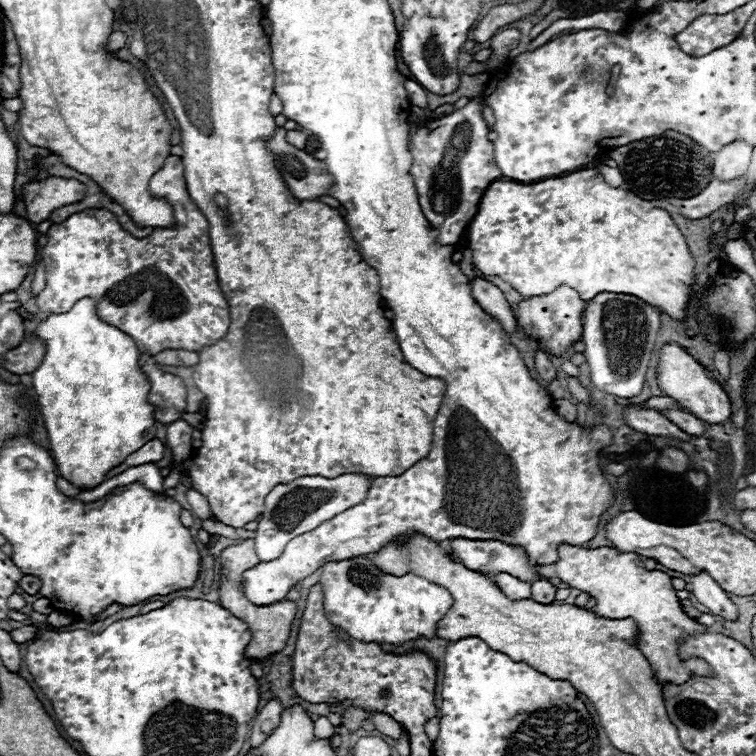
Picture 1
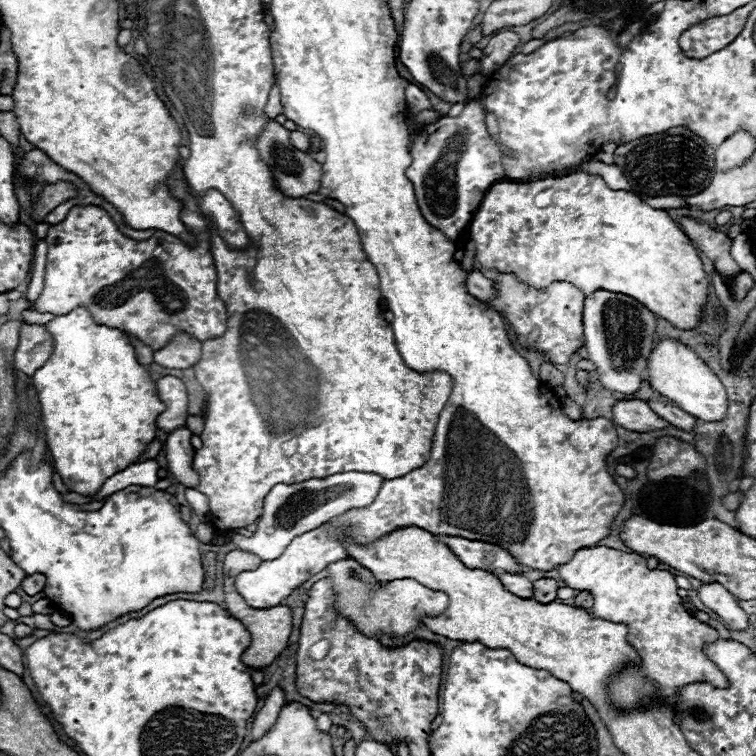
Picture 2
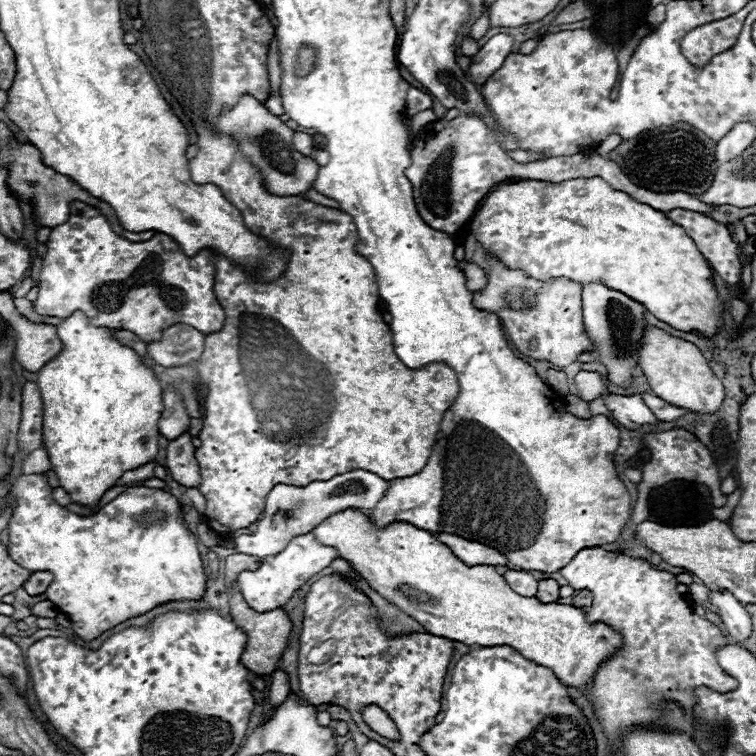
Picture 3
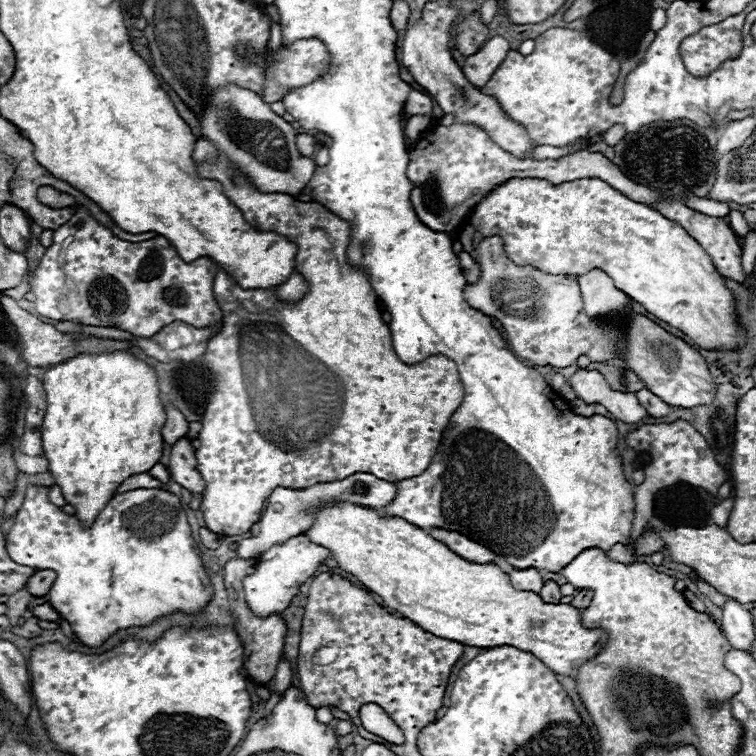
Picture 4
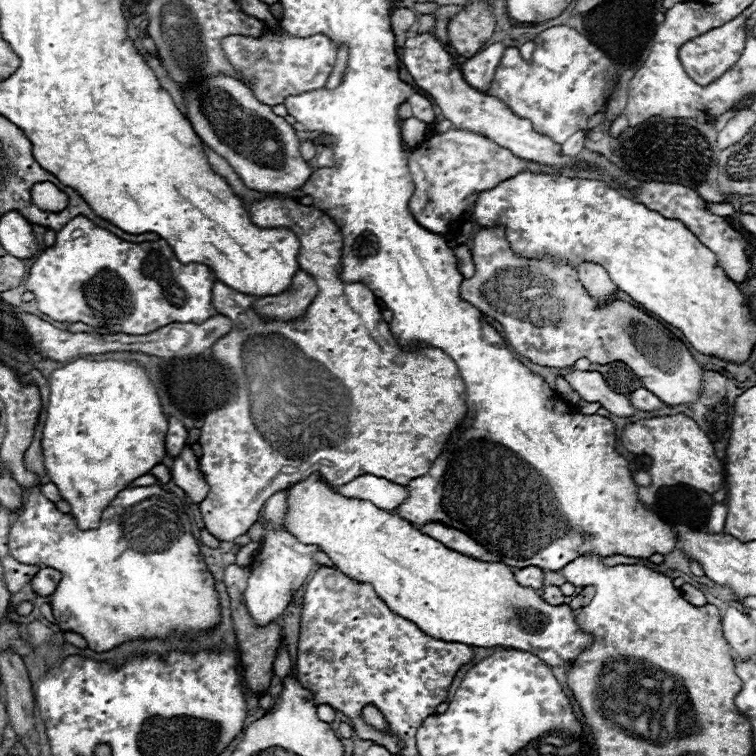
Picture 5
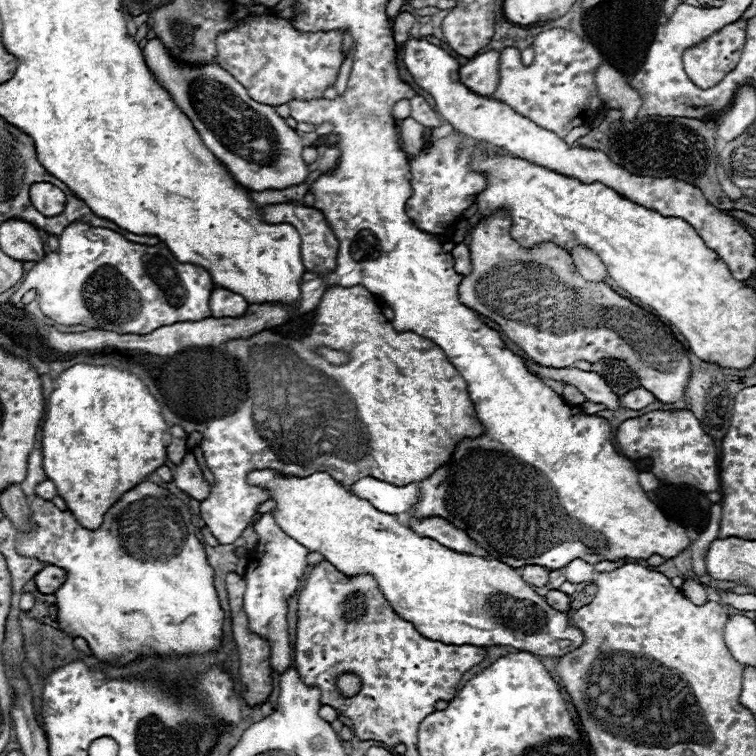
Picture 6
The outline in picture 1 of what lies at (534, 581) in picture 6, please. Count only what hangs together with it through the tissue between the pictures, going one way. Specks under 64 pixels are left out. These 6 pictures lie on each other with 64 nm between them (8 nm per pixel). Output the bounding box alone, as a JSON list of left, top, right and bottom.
[494,572,532,600]

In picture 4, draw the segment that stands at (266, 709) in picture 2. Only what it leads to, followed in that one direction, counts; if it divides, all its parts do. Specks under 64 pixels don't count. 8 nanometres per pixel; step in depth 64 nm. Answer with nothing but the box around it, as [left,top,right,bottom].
[274,660,292,694]

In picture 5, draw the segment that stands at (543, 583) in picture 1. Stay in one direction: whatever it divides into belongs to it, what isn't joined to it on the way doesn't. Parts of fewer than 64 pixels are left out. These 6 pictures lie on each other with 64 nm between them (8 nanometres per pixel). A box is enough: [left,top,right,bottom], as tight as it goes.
[542,586,566,606]

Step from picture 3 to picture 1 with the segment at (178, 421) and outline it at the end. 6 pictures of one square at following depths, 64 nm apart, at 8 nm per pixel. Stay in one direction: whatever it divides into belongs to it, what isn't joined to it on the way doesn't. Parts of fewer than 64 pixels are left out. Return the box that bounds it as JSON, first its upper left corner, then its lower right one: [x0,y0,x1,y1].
[138,354,186,424]

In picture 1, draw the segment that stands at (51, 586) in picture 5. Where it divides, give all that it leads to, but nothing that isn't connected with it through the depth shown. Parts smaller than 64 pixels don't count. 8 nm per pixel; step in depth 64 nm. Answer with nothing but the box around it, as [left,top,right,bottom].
[20,576,42,594]

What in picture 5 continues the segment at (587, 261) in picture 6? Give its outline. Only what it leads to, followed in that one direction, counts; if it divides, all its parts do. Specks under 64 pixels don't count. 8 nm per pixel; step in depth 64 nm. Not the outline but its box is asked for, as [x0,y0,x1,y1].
[578,262,616,298]

